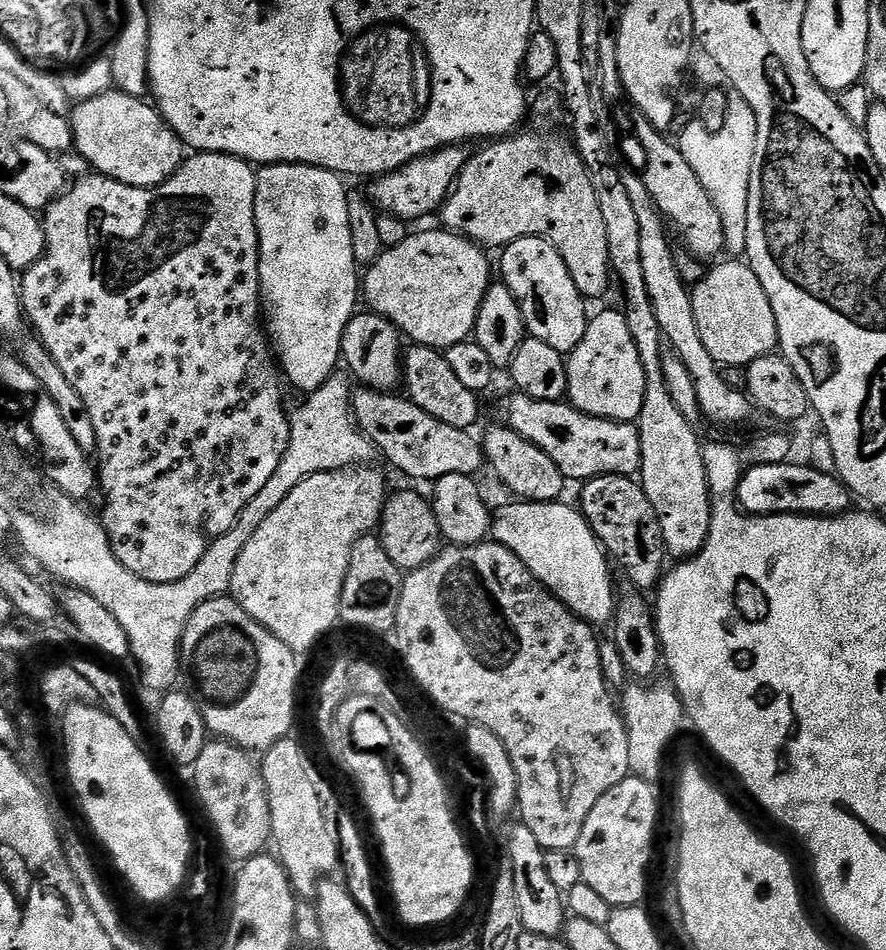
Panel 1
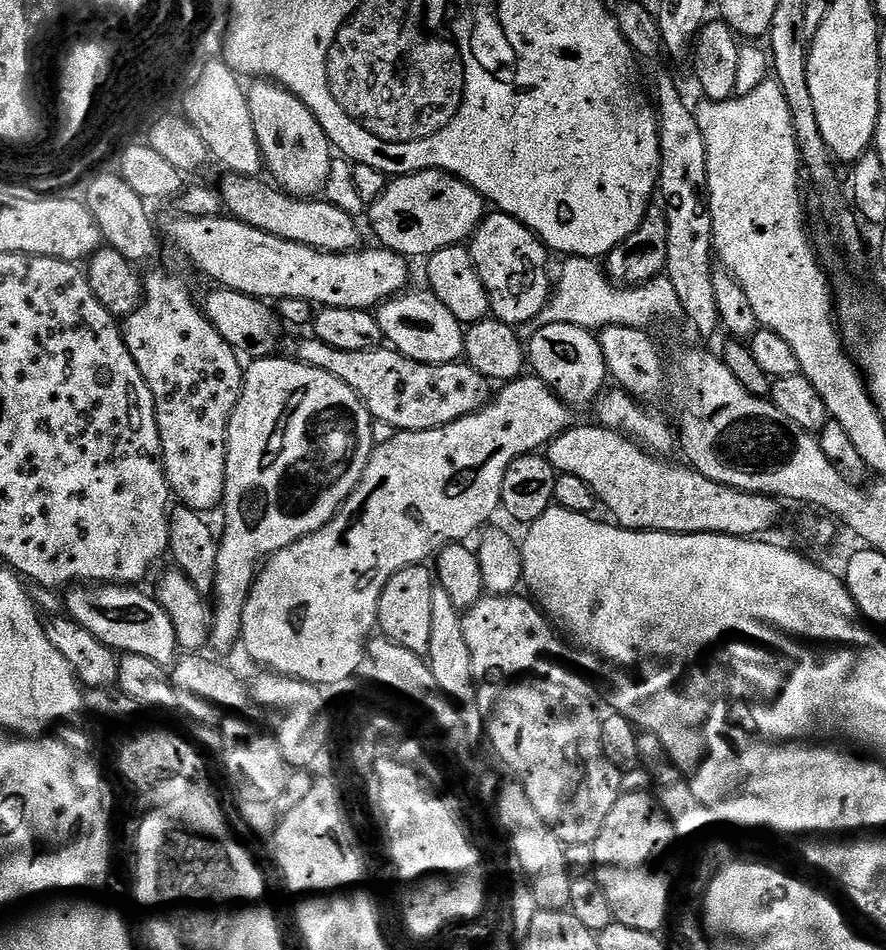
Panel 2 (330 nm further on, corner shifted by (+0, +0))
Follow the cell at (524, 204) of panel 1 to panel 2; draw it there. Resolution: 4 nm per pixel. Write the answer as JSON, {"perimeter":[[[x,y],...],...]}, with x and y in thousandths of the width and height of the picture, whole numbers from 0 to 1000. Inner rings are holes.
{"perimeter":[[[494,179],[446,186],[413,223],[421,246],[429,252],[426,254],[457,272],[482,272],[500,261],[532,254],[547,226],[549,212],[541,202],[509,181]]]}

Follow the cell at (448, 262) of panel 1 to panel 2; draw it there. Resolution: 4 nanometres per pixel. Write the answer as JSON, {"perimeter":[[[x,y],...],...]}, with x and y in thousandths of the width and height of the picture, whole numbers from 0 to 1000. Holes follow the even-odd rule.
{"perimeter":[[[253,225],[226,231],[204,226],[190,244],[195,255],[217,273],[218,280],[244,295],[239,297],[299,318],[341,314],[349,322],[361,324],[423,325],[462,302],[462,275],[432,259],[396,265],[360,265],[278,238]]]}

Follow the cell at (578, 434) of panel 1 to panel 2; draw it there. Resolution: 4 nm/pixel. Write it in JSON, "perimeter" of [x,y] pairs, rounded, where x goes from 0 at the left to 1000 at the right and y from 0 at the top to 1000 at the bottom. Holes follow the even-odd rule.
{"perimeter":[[[349,356],[335,364],[333,378],[351,387],[377,394],[405,415],[421,443],[439,446],[442,453],[475,455],[510,446],[517,440],[541,434],[553,420],[553,402],[527,381],[477,383],[467,381],[441,365],[379,367]]]}

